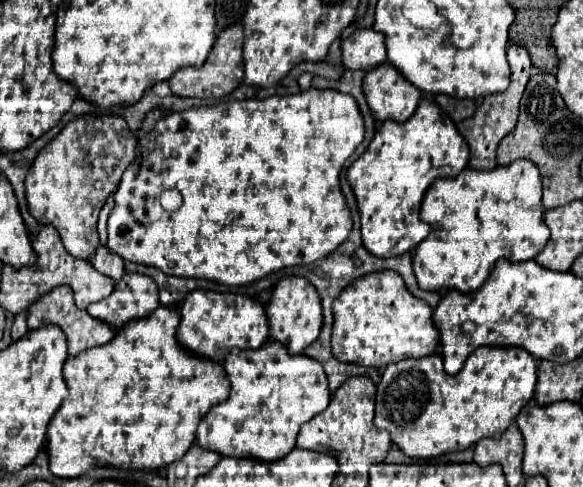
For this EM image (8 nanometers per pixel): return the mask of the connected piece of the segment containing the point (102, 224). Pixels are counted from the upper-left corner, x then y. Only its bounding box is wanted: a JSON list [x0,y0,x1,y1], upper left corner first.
[97,194,114,244]

